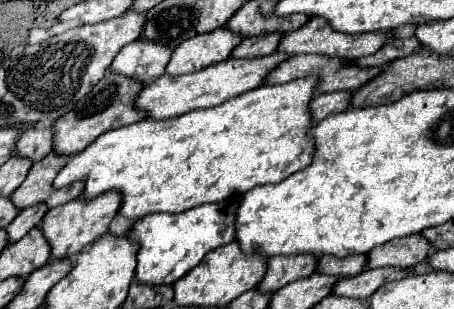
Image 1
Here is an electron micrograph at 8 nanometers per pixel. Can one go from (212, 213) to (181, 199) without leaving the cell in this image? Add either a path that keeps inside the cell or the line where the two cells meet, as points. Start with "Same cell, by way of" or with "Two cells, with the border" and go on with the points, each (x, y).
Two cells, with the border (133, 222), (144, 218), (144, 216), (157, 213), (176, 215), (177, 213), (196, 208), (196, 206), (240, 198)

